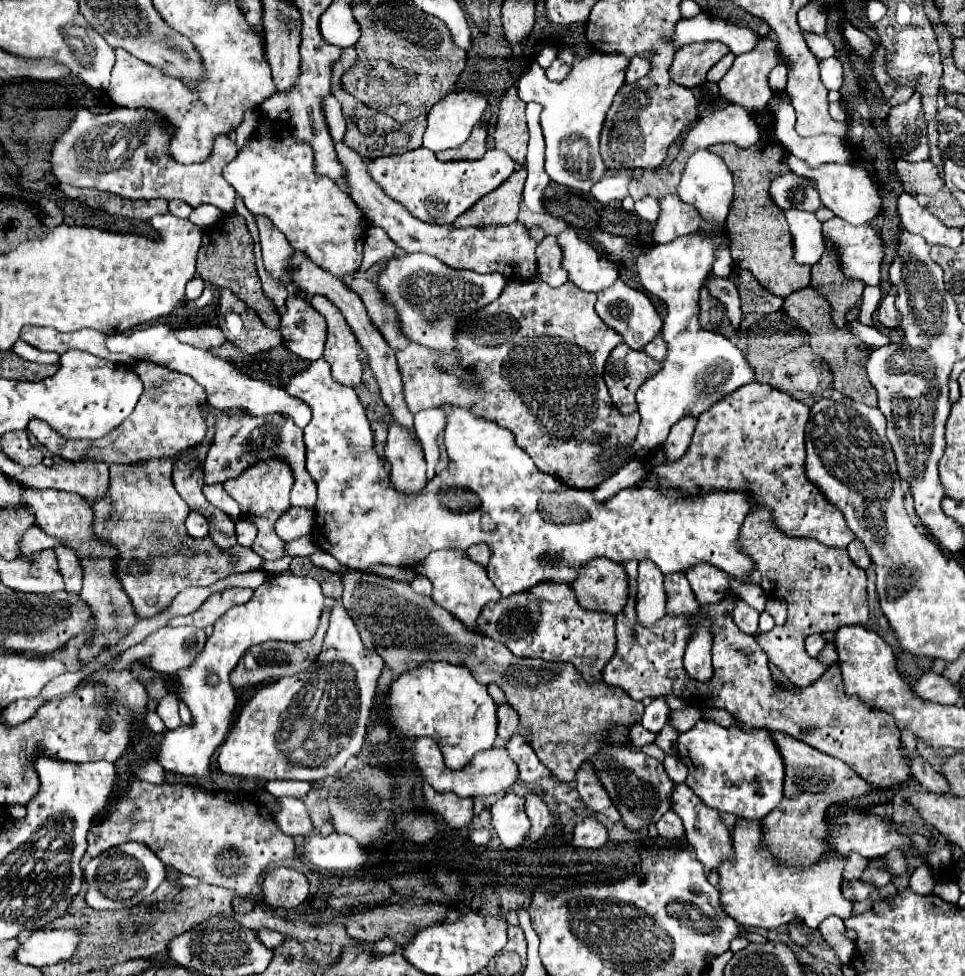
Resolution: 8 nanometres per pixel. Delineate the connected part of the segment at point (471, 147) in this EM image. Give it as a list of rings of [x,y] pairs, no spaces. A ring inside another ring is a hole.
[[[476,126],[472,130],[472,136],[460,148],[452,148],[448,152],[438,152],[436,156],[444,162],[448,162],[448,160],[478,160],[484,156],[484,152],[486,152],[486,128]]]

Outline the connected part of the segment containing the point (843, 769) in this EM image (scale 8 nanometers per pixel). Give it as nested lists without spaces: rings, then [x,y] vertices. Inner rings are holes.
[[[770,732],[778,752],[782,754],[786,776],[784,776],[784,798],[782,802],[768,812],[764,822],[764,844],[772,848],[778,862],[784,864],[812,864],[822,854],[822,838],[826,832],[824,824],[824,810],[830,808],[834,802],[844,802],[858,798],[862,794],[874,792],[878,788],[860,780],[860,776],[848,768],[842,760],[822,754],[820,750],[792,738],[784,736],[782,732]]]

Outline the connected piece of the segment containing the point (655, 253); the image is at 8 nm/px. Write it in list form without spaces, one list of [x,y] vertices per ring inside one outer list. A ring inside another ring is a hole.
[[[694,232],[692,236],[682,236],[668,244],[654,246],[650,252],[636,258],[636,272],[642,286],[646,292],[666,304],[668,314],[664,318],[662,338],[668,344],[668,354],[662,362],[662,370],[648,378],[636,392],[638,412],[642,416],[640,430],[632,450],[620,456],[620,460],[614,464],[614,470],[618,470],[630,458],[648,458],[656,446],[664,444],[672,424],[676,424],[682,416],[700,416],[700,412],[708,410],[714,402],[736,388],[752,382],[756,376],[742,350],[732,340],[720,336],[720,332],[702,328],[698,320],[700,288],[708,280],[712,264],[716,262],[714,254],[720,248],[730,248],[728,236],[704,236],[702,232]]]

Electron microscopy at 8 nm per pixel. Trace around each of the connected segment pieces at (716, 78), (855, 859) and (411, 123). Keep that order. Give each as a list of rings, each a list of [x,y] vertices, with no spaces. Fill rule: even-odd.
[[[732,52],[726,54],[722,60],[718,60],[718,62],[708,70],[708,82],[720,82],[720,78],[730,70],[732,62],[734,62],[734,54],[732,54]]]
[[[852,854],[852,858],[848,860],[848,864],[844,868],[844,882],[850,882],[850,880],[858,878],[866,870],[866,866],[868,866],[868,860],[864,856]]]
[[[420,116],[416,120],[408,120],[408,122],[400,124],[400,128],[404,128],[404,132],[408,132],[408,144],[404,144],[404,152],[420,148],[422,146],[422,134],[426,130],[426,116]]]

